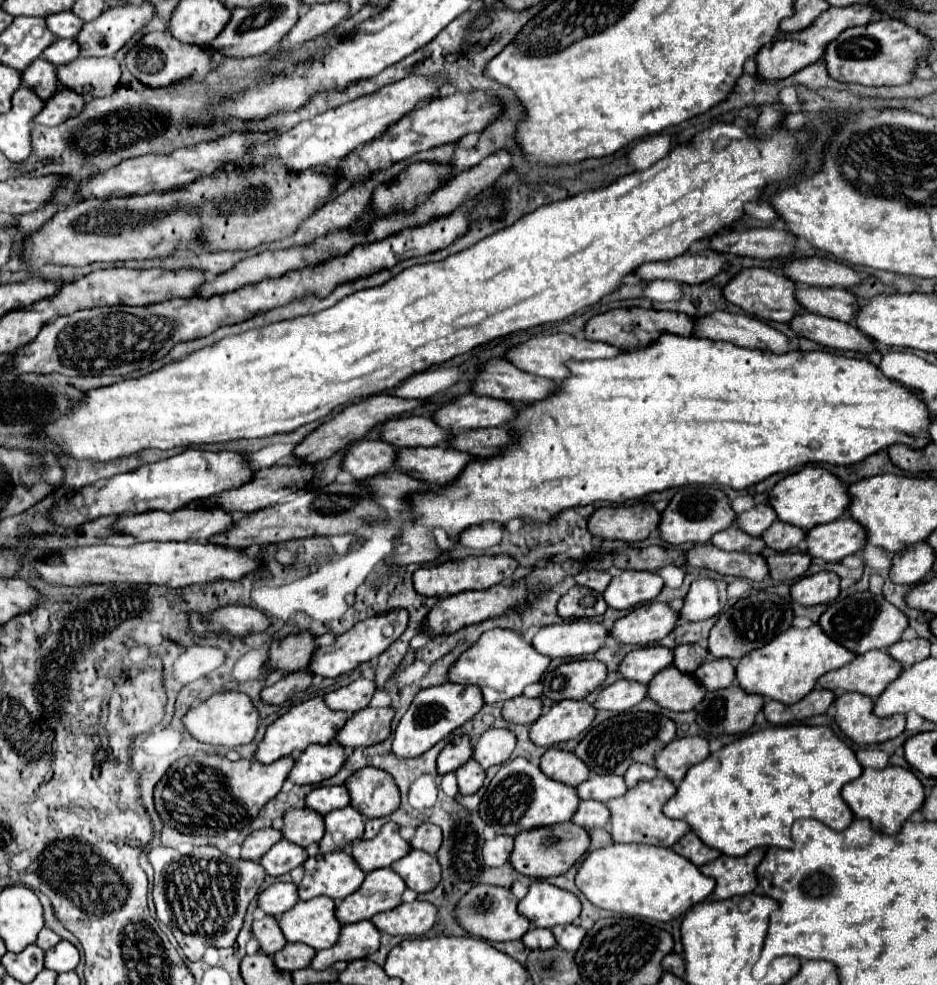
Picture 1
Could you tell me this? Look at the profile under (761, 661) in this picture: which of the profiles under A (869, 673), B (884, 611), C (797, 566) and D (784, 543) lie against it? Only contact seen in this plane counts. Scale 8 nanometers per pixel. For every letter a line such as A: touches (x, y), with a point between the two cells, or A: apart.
A: touches (833, 670)
B: touches (834, 641)
C: apart
D: apart

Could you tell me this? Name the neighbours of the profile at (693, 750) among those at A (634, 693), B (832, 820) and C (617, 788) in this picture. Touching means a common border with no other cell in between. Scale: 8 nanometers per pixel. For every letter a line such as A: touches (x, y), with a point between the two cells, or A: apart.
A: apart
B: touches (692, 766)
C: apart

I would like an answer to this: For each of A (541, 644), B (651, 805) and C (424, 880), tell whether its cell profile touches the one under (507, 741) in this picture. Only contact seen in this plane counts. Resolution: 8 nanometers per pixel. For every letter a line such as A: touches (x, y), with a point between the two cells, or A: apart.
A: apart
B: apart
C: apart

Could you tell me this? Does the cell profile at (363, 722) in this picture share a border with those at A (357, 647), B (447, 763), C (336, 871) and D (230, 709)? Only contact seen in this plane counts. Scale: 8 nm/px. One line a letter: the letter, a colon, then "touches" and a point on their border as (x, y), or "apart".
A: apart
B: apart
C: apart
D: apart

